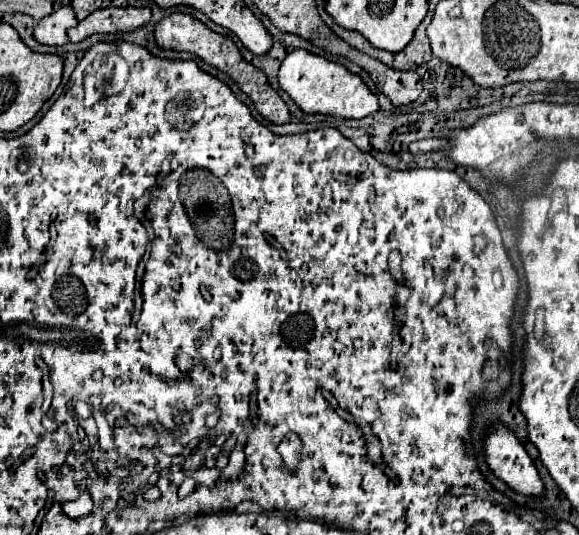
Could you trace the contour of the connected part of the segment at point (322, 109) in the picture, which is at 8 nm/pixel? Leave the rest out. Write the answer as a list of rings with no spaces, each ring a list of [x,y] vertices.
[[[292,50],[280,66],[280,88],[306,114],[330,114],[340,118],[366,118],[380,110],[378,98],[368,90],[360,76],[348,72],[342,64],[330,62],[308,50]]]

